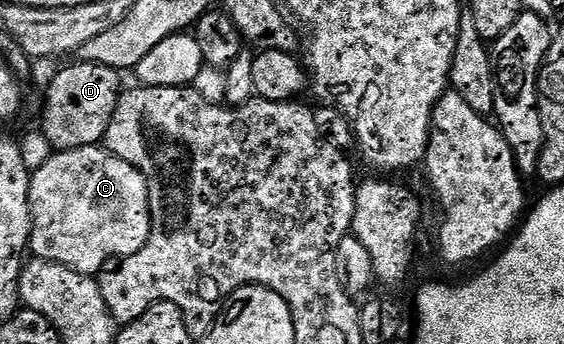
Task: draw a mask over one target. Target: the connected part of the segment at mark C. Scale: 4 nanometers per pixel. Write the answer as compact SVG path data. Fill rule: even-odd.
M103 145L55 151L51 154L45 165L41 165L32 174L29 205L30 254L36 259L65 265L82 275L98 276L110 264L107 263L110 259L122 261L128 255L137 253L149 241L151 210L147 178L133 165L129 165L129 161L121 161L121 157L117 157Z

